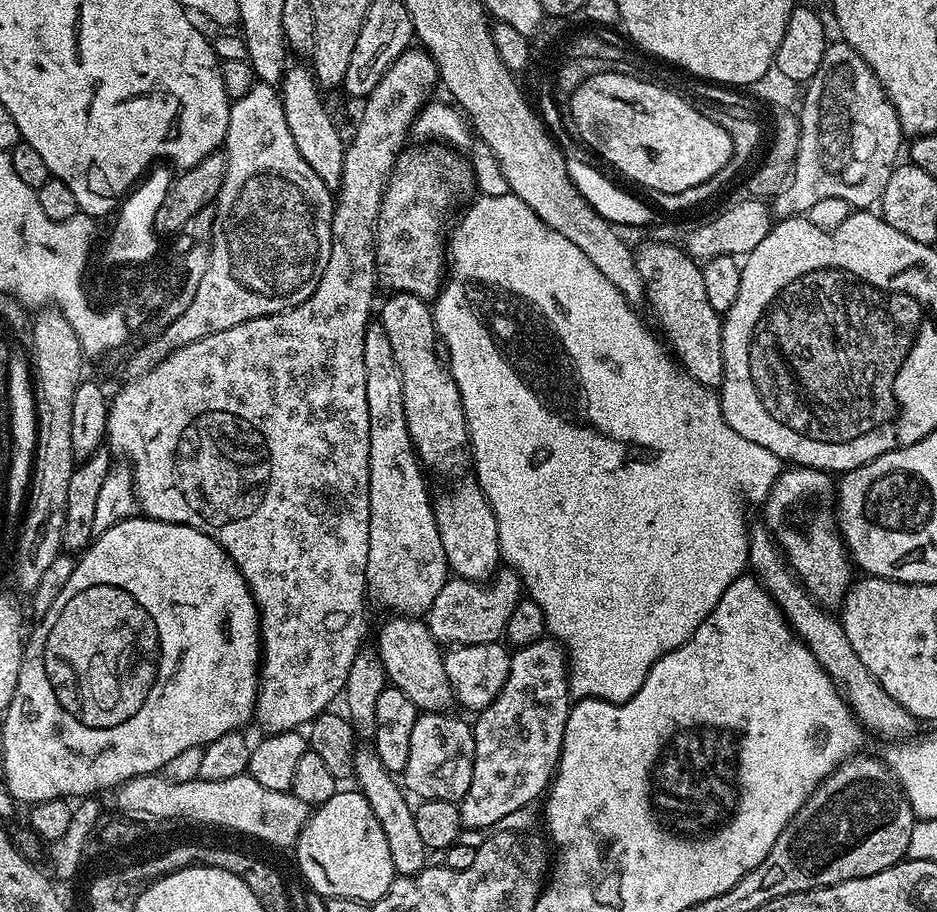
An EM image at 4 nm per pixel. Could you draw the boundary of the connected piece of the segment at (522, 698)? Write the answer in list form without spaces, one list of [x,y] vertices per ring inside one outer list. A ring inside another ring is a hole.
[[[551,638],[522,646],[511,653],[506,686],[472,724],[474,770],[470,790],[458,802],[465,829],[495,829],[507,816],[547,793],[558,771],[562,738],[570,707],[568,657],[564,645]]]

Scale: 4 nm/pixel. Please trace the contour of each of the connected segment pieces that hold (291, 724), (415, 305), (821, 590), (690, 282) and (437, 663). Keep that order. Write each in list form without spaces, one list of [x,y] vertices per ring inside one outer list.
[[[410,46],[393,64],[391,64],[391,66],[389,66],[386,72],[382,74],[382,80],[378,82],[378,86],[374,86],[374,90],[370,90],[370,94],[363,101],[364,109],[360,112],[360,121],[356,124],[356,133],[353,134],[352,140],[350,136],[350,143],[344,149],[342,178],[340,179],[338,195],[335,197],[332,210],[330,262],[326,262],[326,270],[322,270],[322,278],[318,282],[314,294],[310,294],[310,298],[306,298],[306,302],[302,302],[298,306],[288,309],[287,312],[275,312],[269,316],[259,316],[253,320],[242,322],[238,326],[230,326],[230,330],[218,330],[214,334],[206,334],[206,338],[198,338],[198,342],[190,342],[186,346],[174,350],[165,360],[158,362],[158,366],[154,366],[154,368],[146,374],[129,379],[127,381],[129,384],[126,385],[117,396],[112,396],[108,405],[108,434],[106,437],[106,444],[117,457],[127,461],[132,469],[132,489],[136,495],[136,503],[139,511],[150,520],[161,520],[162,522],[170,522],[171,524],[190,526],[194,530],[198,530],[202,534],[214,538],[214,542],[218,542],[218,546],[222,546],[227,550],[228,557],[238,566],[242,578],[246,578],[248,588],[252,591],[252,597],[256,603],[256,609],[260,611],[260,647],[262,649],[262,659],[260,661],[260,690],[256,695],[254,720],[255,723],[260,723],[261,726],[265,728],[263,731],[268,734],[274,732],[295,732],[301,726],[307,725],[314,717],[320,715],[321,712],[329,711],[329,709],[335,705],[332,703],[334,703],[335,700],[337,703],[338,697],[344,691],[344,683],[350,674],[350,666],[354,666],[354,658],[362,651],[363,644],[360,643],[364,640],[364,600],[366,604],[364,575],[366,574],[366,562],[368,561],[368,551],[370,550],[370,410],[366,407],[366,366],[362,362],[362,342],[366,338],[366,330],[374,314],[374,304],[372,308],[372,295],[378,292],[378,281],[376,279],[376,223],[380,217],[380,203],[384,197],[384,188],[388,184],[388,175],[392,173],[392,167],[396,164],[396,158],[400,155],[402,145],[405,143],[405,141],[403,142],[404,135],[406,137],[409,135],[412,125],[416,123],[417,116],[420,115],[425,104],[429,103],[431,96],[428,95],[431,94],[432,87],[437,87],[437,84],[436,63],[432,61],[431,54],[425,52],[423,47]]]
[[[393,292],[387,298],[389,300],[381,308],[379,305],[378,323],[390,338],[394,362],[398,362],[398,374],[402,374],[402,402],[408,433],[421,465],[429,473],[445,472],[452,479],[448,489],[434,500],[438,534],[442,538],[442,550],[446,550],[446,562],[459,579],[487,582],[502,564],[498,522],[475,475],[460,476],[467,468],[469,471],[472,464],[468,423],[458,386],[438,351],[436,323],[429,301],[405,292]]]
[[[788,466],[781,471],[768,492],[768,499],[762,504],[763,527],[768,529],[787,558],[796,579],[825,610],[836,610],[843,605],[844,596],[854,580],[854,565],[836,523],[837,491],[838,484],[833,473],[817,468]]]
[[[647,243],[641,246],[640,252],[638,248],[635,253],[636,270],[644,283],[646,304],[652,307],[652,312],[656,315],[661,330],[664,331],[663,339],[674,356],[674,351],[676,351],[675,359],[678,361],[679,367],[687,372],[692,380],[697,380],[707,388],[719,389],[721,381],[724,380],[724,363],[720,349],[722,316],[721,313],[714,310],[714,306],[710,306],[710,301],[706,298],[706,286],[702,283],[702,274],[700,273],[701,265],[688,256],[681,247],[680,249],[676,248],[675,243]]]
[[[392,614],[387,618],[389,620],[381,626],[374,645],[380,665],[384,668],[387,683],[402,690],[421,713],[451,709],[454,695],[444,666],[445,653],[428,632],[427,623],[420,618],[399,614]]]

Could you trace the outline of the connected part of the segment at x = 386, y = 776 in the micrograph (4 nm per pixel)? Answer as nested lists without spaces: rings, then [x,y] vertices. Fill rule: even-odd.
[[[357,747],[352,776],[360,783],[357,784],[359,792],[366,802],[370,802],[370,810],[374,810],[374,818],[378,818],[382,826],[382,834],[386,834],[386,842],[390,845],[390,862],[394,862],[396,875],[418,874],[429,863],[430,850],[418,835],[418,826],[414,826],[414,808],[411,803],[408,805],[409,797],[405,789],[398,783],[397,777],[382,766],[382,758],[378,758],[375,747]]]

